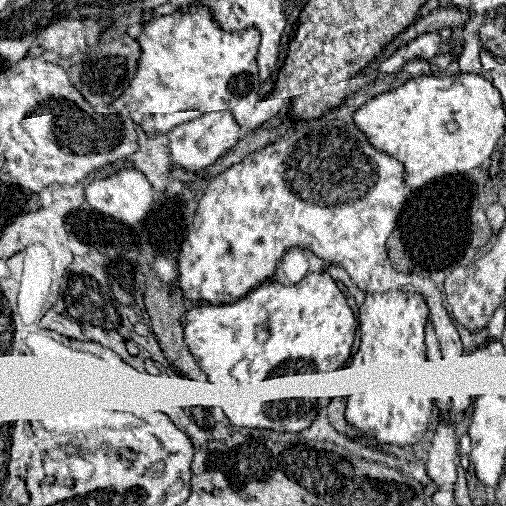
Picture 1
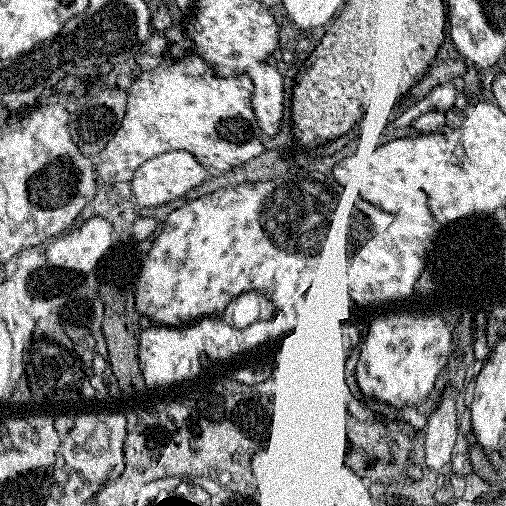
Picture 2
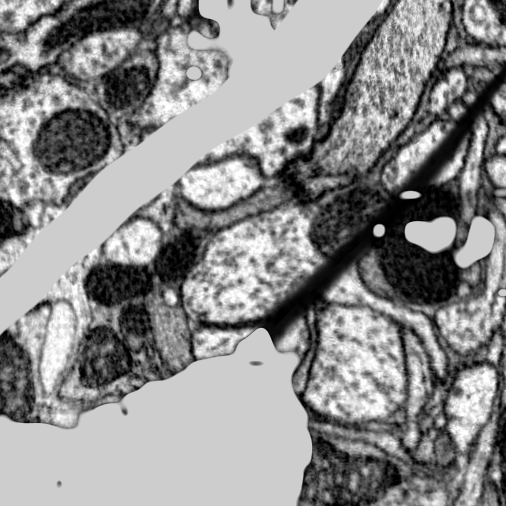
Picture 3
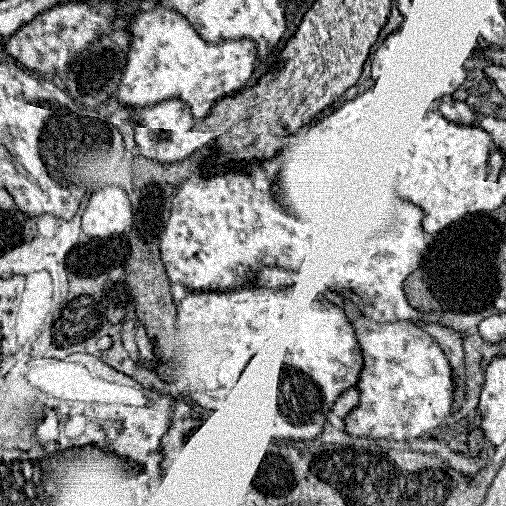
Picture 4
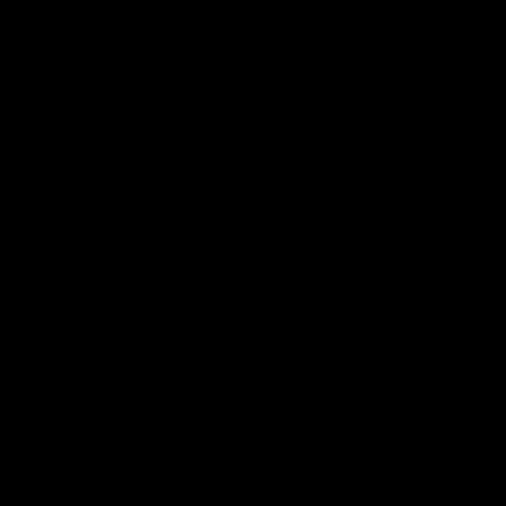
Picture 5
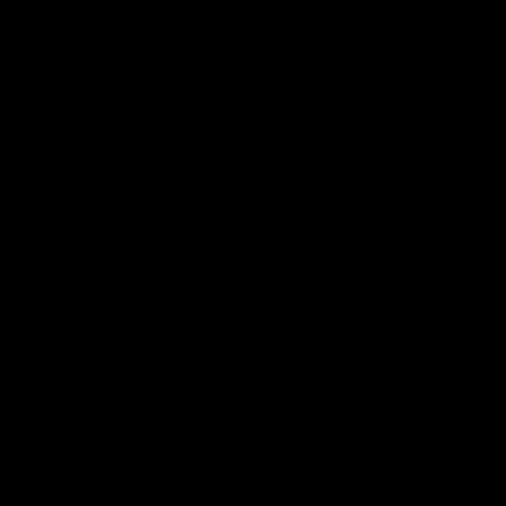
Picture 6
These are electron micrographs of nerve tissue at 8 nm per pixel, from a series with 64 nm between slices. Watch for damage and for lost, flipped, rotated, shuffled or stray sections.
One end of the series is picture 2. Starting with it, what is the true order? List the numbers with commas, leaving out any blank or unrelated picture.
2, 1, 3, 4

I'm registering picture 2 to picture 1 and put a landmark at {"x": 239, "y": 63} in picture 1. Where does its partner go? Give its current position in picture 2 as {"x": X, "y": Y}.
{"x": 230, "y": 109}

